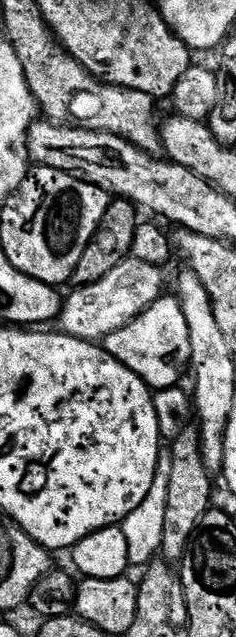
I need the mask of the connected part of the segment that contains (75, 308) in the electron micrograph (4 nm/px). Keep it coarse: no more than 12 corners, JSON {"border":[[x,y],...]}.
{"border":[[131,255],[64,298],[60,332],[94,343],[163,294],[162,266]]}

